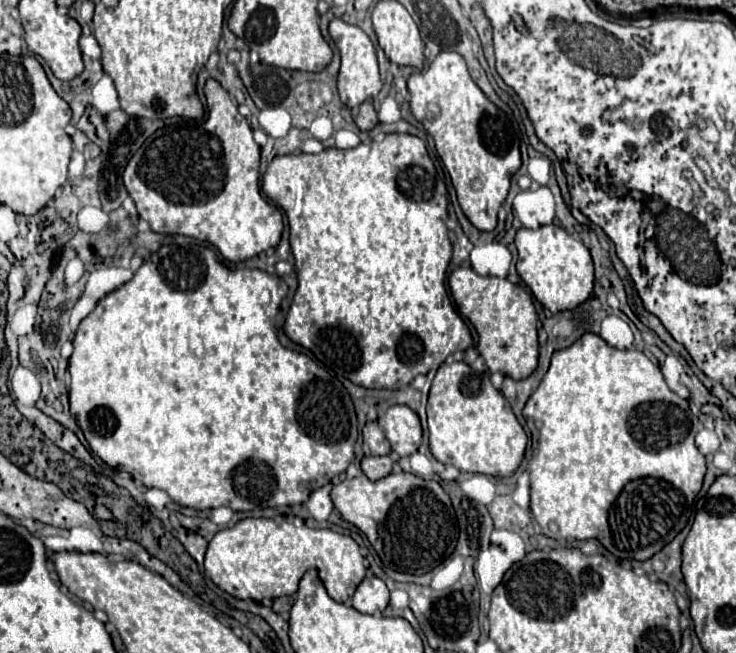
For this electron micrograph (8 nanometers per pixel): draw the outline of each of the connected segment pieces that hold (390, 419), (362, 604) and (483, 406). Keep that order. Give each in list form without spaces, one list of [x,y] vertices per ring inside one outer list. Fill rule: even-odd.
[[[393,405],[387,409],[378,424],[383,429],[391,449],[399,453],[399,457],[407,457],[418,451],[423,440],[423,430],[419,417],[407,405]]]
[[[365,577],[359,583],[359,587],[355,589],[355,593],[351,597],[351,603],[361,613],[367,613],[367,615],[381,613],[389,603],[389,589],[383,583],[383,579]]]
[[[447,361],[439,367],[426,407],[429,447],[433,457],[461,471],[509,477],[519,467],[527,435],[505,397],[491,385],[489,375],[477,375],[463,361]]]

